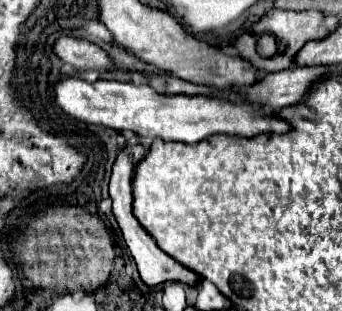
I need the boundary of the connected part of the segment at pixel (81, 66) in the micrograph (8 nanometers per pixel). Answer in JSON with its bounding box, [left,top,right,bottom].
[54,36,112,70]

